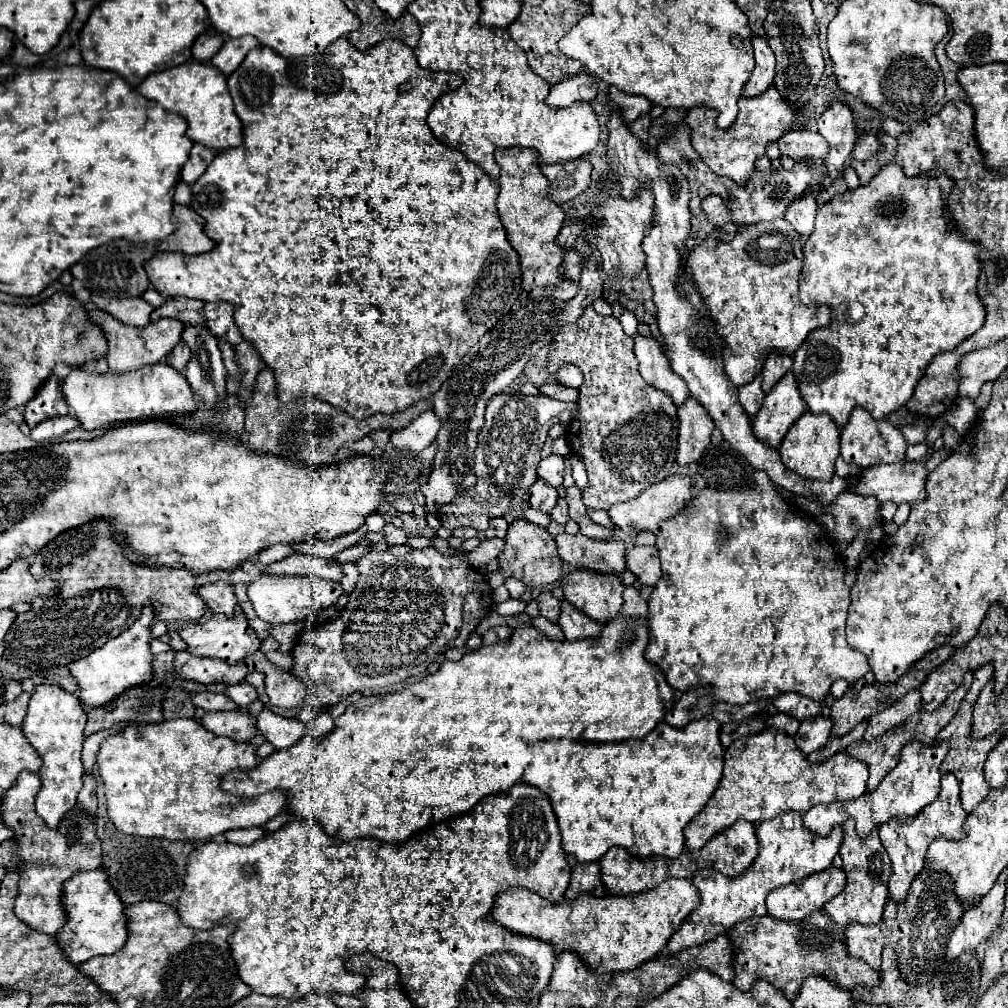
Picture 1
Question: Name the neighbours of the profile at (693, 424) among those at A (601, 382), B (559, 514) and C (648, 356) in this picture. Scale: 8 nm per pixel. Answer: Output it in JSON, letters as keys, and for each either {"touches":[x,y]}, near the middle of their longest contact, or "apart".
{"A":{"touches":[676,447]},"B":"apart","C":{"touches":[684,401]}}

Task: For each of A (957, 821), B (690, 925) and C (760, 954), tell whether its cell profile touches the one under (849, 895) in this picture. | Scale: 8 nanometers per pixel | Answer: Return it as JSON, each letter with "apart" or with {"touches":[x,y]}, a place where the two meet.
{"A":{"touches":[888,860]},"B":{"touches":[842,839]},"C":{"touches":[831,919]}}

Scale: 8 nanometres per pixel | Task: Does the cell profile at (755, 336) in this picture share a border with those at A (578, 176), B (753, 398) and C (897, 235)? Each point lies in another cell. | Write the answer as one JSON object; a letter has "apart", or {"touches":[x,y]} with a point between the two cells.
{"A":"apart","B":{"touches":[750,381]},"C":{"touches":[808,305]}}

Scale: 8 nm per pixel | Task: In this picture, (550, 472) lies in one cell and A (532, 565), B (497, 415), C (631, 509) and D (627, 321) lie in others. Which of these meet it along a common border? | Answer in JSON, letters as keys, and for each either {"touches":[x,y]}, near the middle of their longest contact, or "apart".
{"A":"apart","B":{"touches":[535,468]},"C":"apart","D":"apart"}

